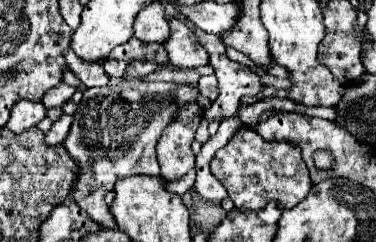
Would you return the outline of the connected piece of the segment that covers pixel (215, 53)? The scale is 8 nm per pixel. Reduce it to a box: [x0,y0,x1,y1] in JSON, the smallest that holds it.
[192,24,264,144]

